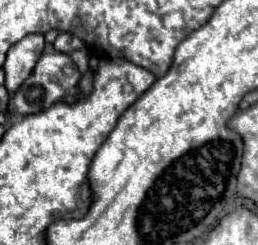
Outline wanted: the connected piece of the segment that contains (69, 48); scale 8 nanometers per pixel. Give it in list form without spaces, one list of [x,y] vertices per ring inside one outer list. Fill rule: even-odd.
[[[61,33],[61,35],[55,39],[53,45],[55,45],[55,49],[61,51],[61,53],[73,53],[73,51],[77,51],[77,49],[85,49],[85,43],[83,43],[79,37],[71,35],[71,33]]]

